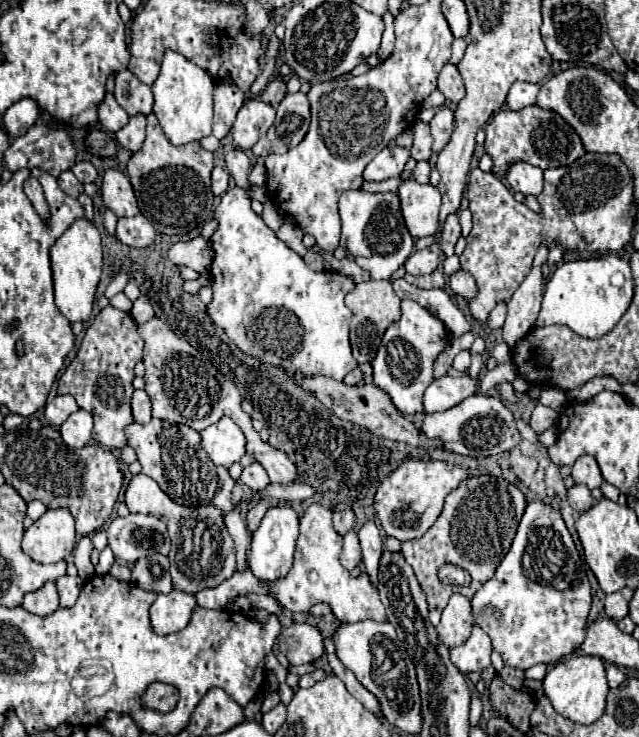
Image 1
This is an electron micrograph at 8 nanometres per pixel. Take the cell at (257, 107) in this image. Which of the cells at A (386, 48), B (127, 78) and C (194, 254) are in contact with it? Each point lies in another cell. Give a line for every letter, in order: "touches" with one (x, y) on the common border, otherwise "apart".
A: apart
B: apart
C: apart

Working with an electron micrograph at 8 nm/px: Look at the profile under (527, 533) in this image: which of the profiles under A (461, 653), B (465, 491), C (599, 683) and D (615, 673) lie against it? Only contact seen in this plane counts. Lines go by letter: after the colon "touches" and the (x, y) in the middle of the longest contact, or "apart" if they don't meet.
A: touches (486, 633)
B: touches (504, 554)
C: touches (563, 657)
D: apart

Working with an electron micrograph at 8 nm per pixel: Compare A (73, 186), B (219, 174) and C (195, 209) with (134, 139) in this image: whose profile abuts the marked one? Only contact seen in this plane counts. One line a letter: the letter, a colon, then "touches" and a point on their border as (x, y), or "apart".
A: apart
B: apart
C: touches (144, 138)

